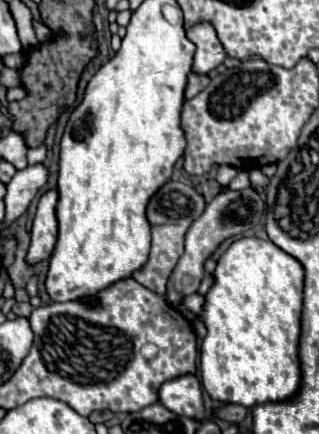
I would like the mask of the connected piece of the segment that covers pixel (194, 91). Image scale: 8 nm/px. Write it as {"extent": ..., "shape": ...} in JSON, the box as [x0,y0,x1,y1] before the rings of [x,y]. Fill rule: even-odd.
{"extent":[184,73,210,101],"shape":[[[190,73],[190,75],[188,75],[188,85],[186,85],[184,99],[190,101],[190,99],[196,97],[208,83],[210,83],[210,79],[208,79],[206,75],[194,75],[194,73]]]}

